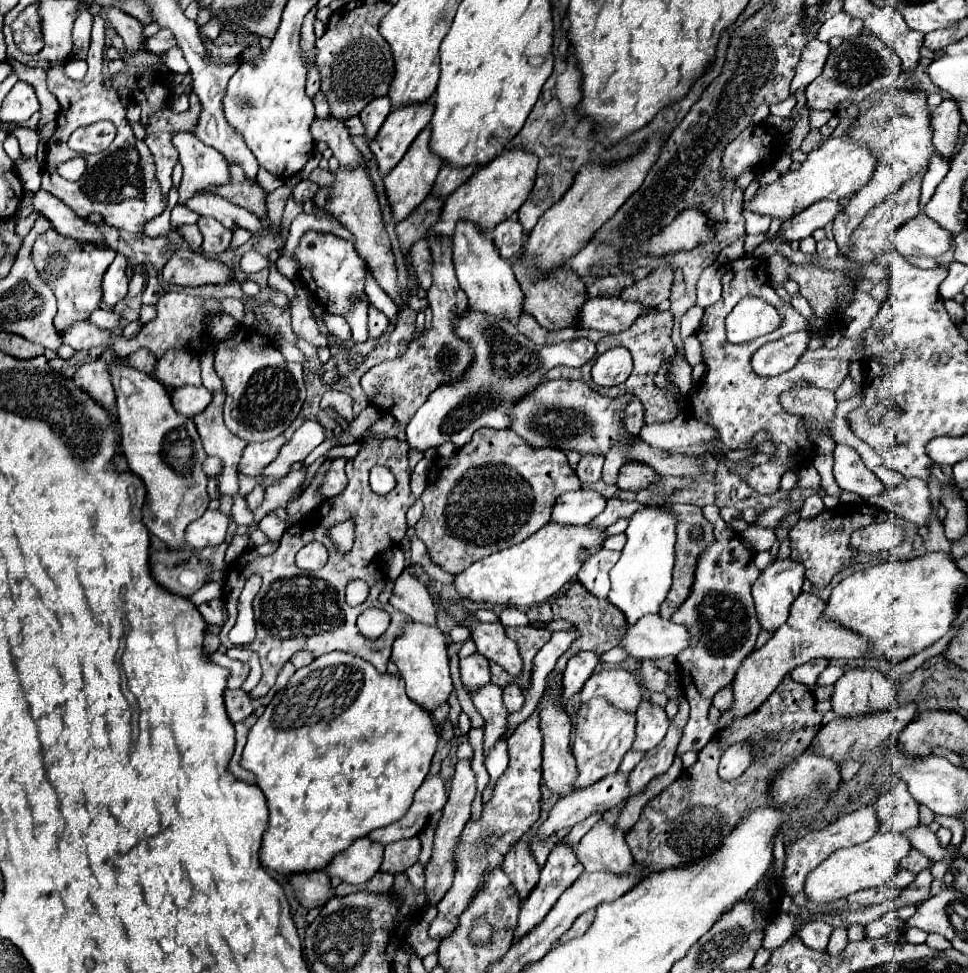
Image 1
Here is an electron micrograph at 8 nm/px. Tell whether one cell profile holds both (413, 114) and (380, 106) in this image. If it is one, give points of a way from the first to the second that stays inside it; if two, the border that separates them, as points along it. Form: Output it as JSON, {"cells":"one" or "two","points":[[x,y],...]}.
{"cells":"two","points":[[368,143],[372,142],[372,139],[376,137],[386,117],[393,110]]}

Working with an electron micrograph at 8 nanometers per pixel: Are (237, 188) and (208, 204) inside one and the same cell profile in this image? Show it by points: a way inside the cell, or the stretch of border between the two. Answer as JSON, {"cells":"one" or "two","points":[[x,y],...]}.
{"cells":"two","points":[[203,192],[219,195],[231,201],[234,205],[239,205],[265,220]]}

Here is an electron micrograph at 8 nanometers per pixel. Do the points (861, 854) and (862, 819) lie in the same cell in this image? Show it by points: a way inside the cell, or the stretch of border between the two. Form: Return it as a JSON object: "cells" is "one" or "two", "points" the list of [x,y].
{"cells":"two","points":[[803,890],[806,875],[815,866],[821,865],[828,855],[840,849],[864,843],[864,841],[871,839],[877,832]]}

